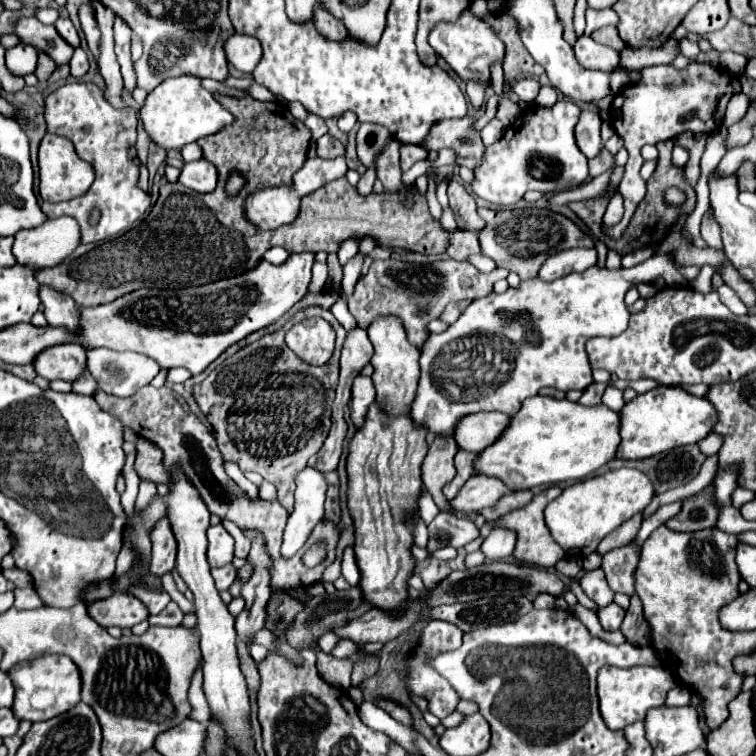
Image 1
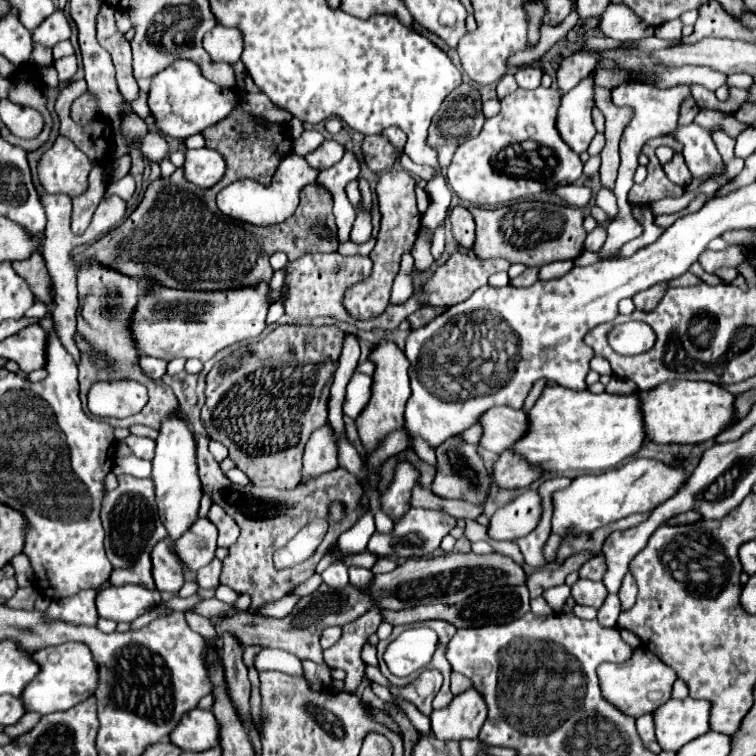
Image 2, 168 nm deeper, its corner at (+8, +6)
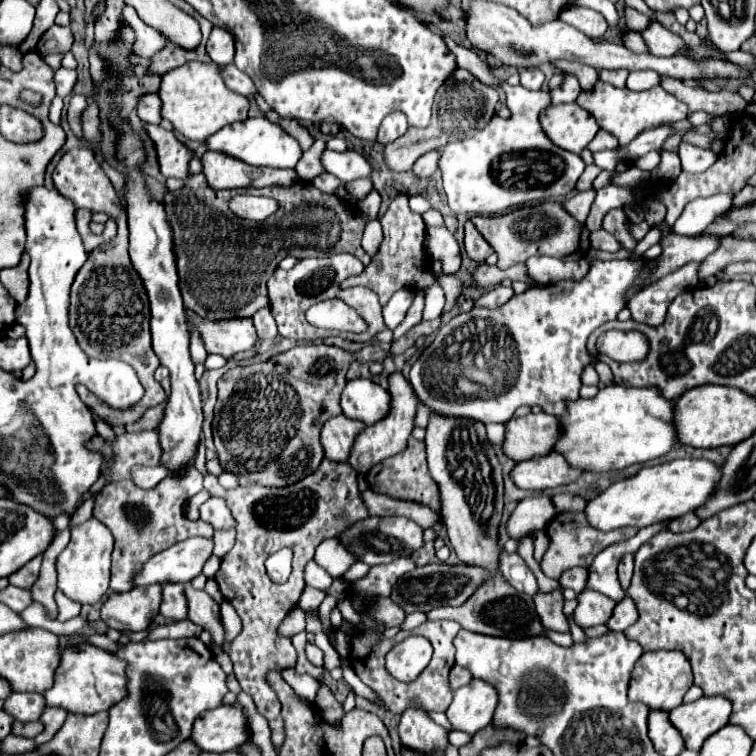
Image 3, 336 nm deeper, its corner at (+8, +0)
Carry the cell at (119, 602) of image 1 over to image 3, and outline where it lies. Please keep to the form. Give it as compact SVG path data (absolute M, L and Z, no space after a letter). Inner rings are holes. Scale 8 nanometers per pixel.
M136 586L128 592L112 594L100 610L102 622L118 632L140 632L158 616L162 590L154 586Z

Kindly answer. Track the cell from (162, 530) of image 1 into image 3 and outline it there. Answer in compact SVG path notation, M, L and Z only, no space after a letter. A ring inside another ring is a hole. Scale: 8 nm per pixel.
M176 582L176 584L160 584L160 586L162 586L160 614L164 618L172 618L172 620L186 618L188 602L184 598L184 584Z

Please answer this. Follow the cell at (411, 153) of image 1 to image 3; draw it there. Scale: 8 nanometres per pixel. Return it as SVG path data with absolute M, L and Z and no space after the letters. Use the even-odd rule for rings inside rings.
M388 114L388 118L384 118L380 130L378 130L378 142L380 144L390 144L394 140L398 140L400 136L404 136L408 130L408 122L404 118L404 114Z

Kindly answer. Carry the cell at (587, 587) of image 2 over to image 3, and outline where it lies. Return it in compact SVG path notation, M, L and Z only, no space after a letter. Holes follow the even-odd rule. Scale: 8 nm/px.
M584 590L578 594L578 606L574 610L574 620L580 628L604 624L612 616L612 608L616 602L596 594L594 590Z

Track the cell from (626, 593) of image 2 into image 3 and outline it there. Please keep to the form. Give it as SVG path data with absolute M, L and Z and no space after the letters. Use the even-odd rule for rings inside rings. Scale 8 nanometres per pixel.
M626 554L618 566L618 576L620 576L620 584L624 590L628 590L630 580L632 580L632 556Z

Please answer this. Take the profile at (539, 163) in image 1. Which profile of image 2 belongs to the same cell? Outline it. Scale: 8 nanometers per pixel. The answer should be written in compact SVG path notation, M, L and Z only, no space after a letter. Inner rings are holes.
M544 86L536 90L518 88L516 92L504 96L502 110L496 116L488 118L480 134L462 142L452 156L452 162L446 170L446 178L450 188L458 194L458 198L472 204L500 206L502 202L520 200L524 196L538 194L554 186L566 186L576 182L582 176L582 162L578 154L572 152L572 148L568 148L568 144L564 144L564 140L556 132L558 106L560 106L560 92L554 88L544 88Z

